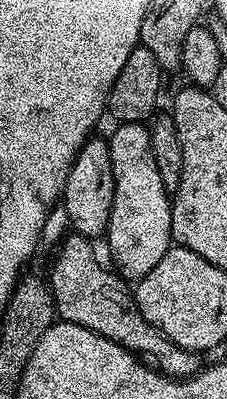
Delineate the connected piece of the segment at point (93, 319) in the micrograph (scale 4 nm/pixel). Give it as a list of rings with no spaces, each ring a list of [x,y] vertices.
[[[69,234],[55,249],[56,261],[52,264],[50,287],[57,317],[69,324],[86,326],[86,330],[94,330],[94,334],[102,334],[102,338],[110,338],[110,342],[118,342],[118,346],[133,352],[143,364],[164,376],[171,376],[173,380],[195,376],[202,367],[201,353],[191,352],[170,342],[170,338],[166,338],[160,329],[146,322],[138,310],[133,293],[124,289],[125,281],[111,267],[108,269],[100,265],[92,244],[93,241],[87,236]]]

